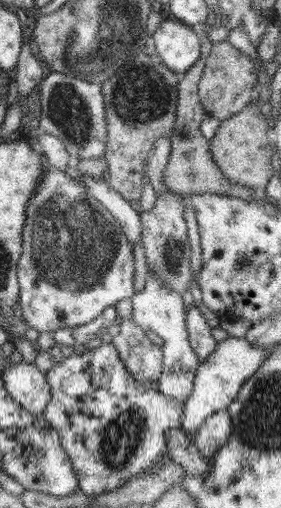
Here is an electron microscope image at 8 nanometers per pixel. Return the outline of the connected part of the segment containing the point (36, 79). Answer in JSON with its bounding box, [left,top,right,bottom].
[16,44,44,98]

